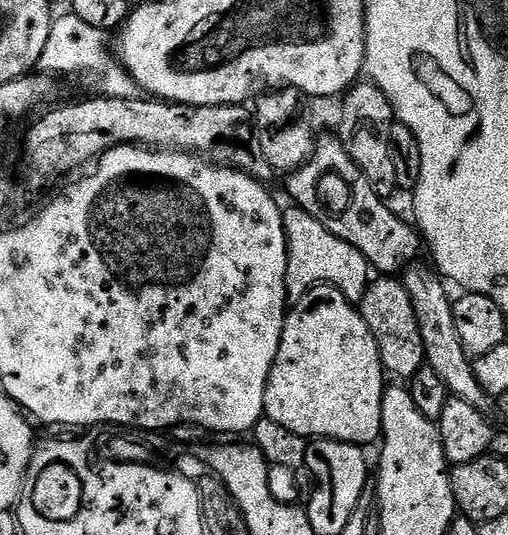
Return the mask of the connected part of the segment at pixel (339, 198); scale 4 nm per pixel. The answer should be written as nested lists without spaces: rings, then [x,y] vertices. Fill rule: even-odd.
[[[319,136],[314,147],[314,153],[299,169],[293,170],[285,178],[285,181],[286,189],[290,192],[291,199],[294,200],[291,202],[297,208],[304,210],[308,215],[312,215],[312,219],[324,223],[324,227],[328,227],[328,231],[332,231],[332,235],[336,235],[336,239],[344,239],[344,243],[352,243],[352,247],[356,247],[356,251],[360,251],[360,255],[364,255],[366,262],[379,274],[401,274],[407,266],[417,262],[414,260],[417,259],[418,252],[421,249],[423,252],[424,241],[419,230],[411,222],[410,226],[408,222],[401,221],[386,206],[389,204],[384,198],[376,191],[372,191],[372,183],[368,183],[368,179],[364,179],[360,167],[356,167],[356,163],[352,163],[348,151],[344,151],[344,147],[339,143],[337,136]]]

